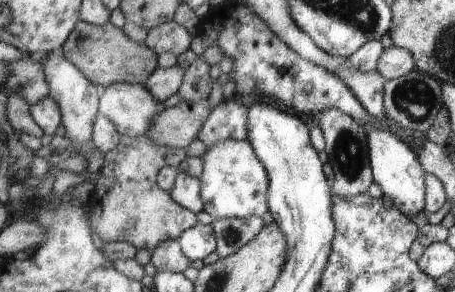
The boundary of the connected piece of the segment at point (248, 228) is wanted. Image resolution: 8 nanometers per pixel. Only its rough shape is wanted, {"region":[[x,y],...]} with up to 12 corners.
{"region":[[261,216],[214,219],[217,253],[240,251],[265,228]]}

